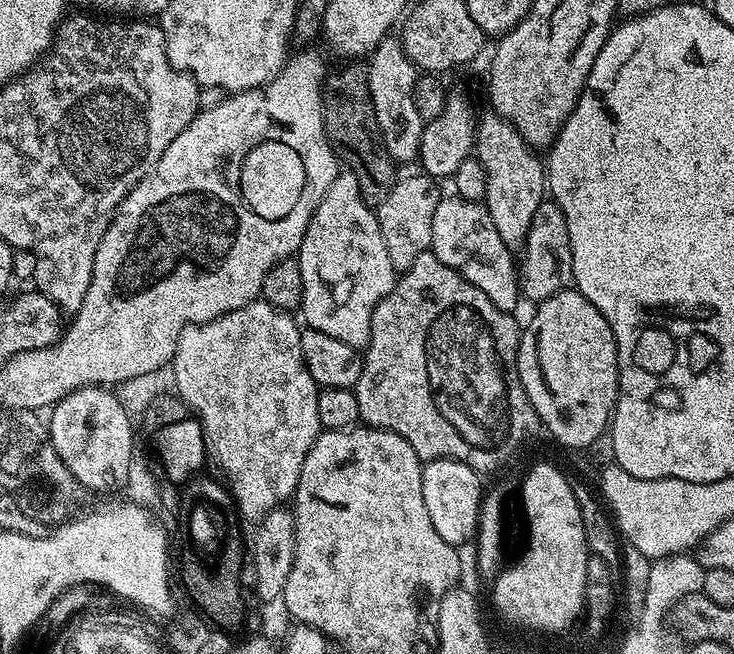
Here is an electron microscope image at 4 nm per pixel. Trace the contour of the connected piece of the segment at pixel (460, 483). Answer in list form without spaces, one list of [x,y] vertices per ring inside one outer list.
[[[430,460],[423,465],[423,470],[422,498],[426,498],[426,511],[430,513],[430,522],[434,522],[434,530],[453,546],[461,546],[468,539],[471,541],[477,535],[480,523],[481,473],[457,460]]]

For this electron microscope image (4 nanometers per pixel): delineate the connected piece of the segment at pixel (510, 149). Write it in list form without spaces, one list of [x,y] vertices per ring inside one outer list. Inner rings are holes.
[[[488,114],[488,117],[479,121],[474,155],[486,170],[484,205],[494,228],[509,252],[523,253],[534,212],[546,196],[545,165],[534,156],[535,151],[521,138],[516,128],[508,120],[495,114]]]

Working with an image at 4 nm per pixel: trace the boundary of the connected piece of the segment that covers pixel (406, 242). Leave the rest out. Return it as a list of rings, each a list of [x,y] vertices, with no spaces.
[[[427,174],[419,175],[401,175],[386,194],[384,201],[374,208],[378,226],[382,230],[382,242],[386,242],[386,254],[390,254],[390,262],[397,274],[410,270],[418,254],[429,251],[432,247],[432,219],[434,210],[438,210],[442,192],[433,177]]]

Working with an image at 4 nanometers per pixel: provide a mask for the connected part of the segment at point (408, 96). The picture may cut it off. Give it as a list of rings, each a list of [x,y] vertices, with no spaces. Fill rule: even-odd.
[[[395,35],[385,36],[378,46],[372,49],[366,60],[368,81],[370,82],[370,98],[374,102],[374,114],[378,118],[380,133],[384,135],[384,145],[393,161],[415,161],[420,154],[420,139],[424,133],[425,120],[418,114],[418,106],[414,106],[412,91],[418,75],[416,65],[410,62],[404,49],[400,47]]]

